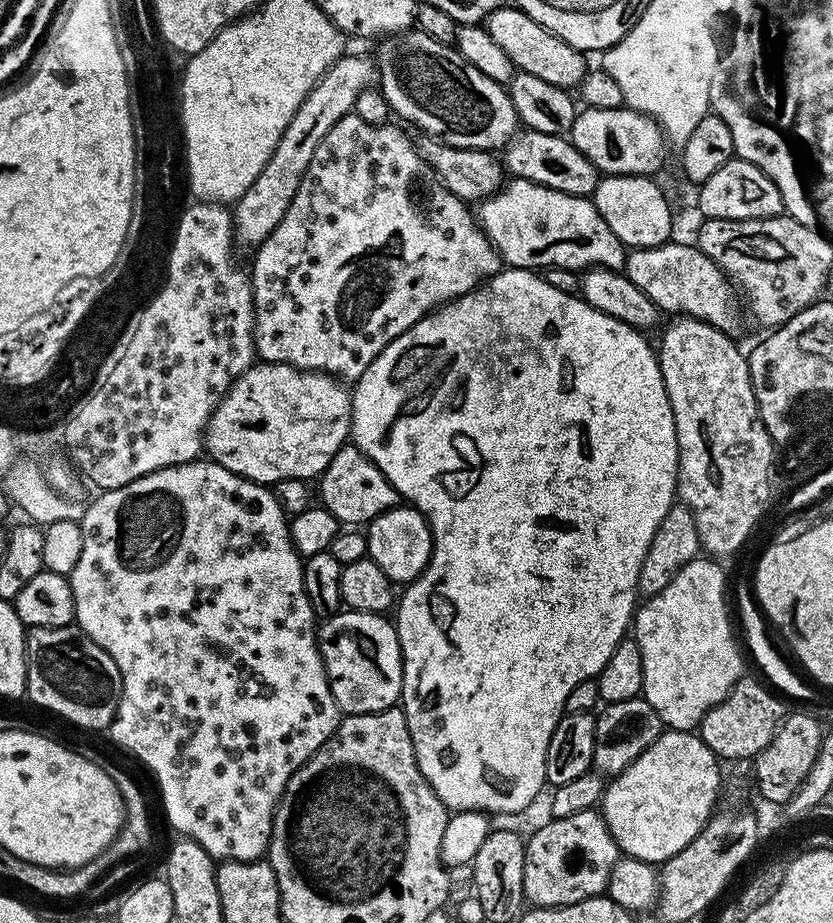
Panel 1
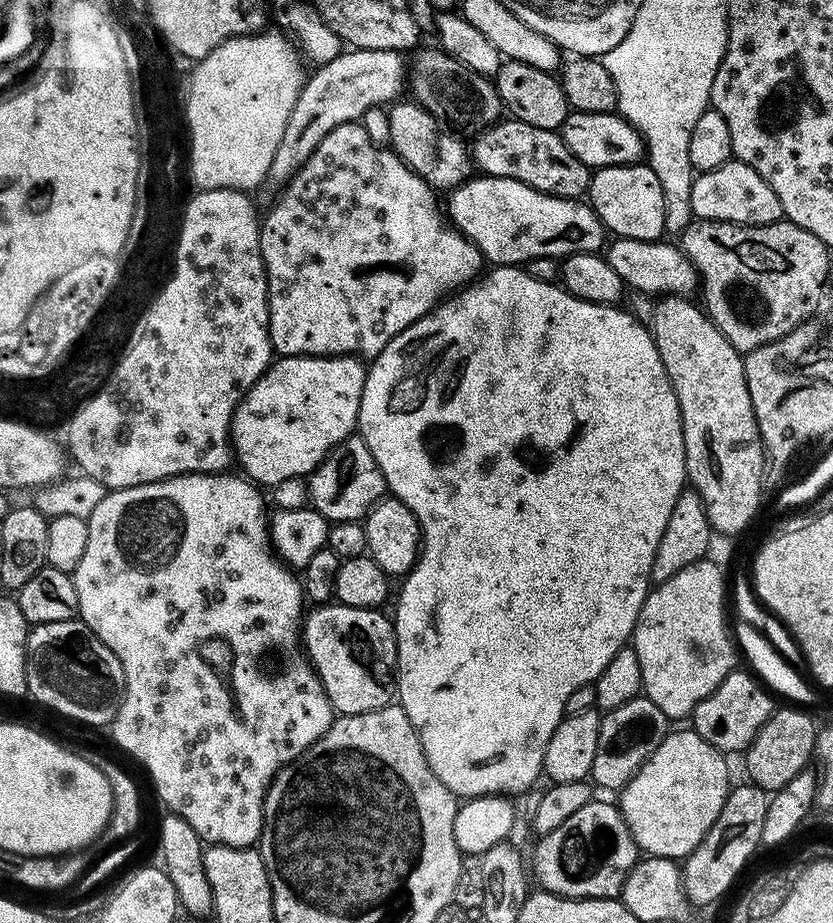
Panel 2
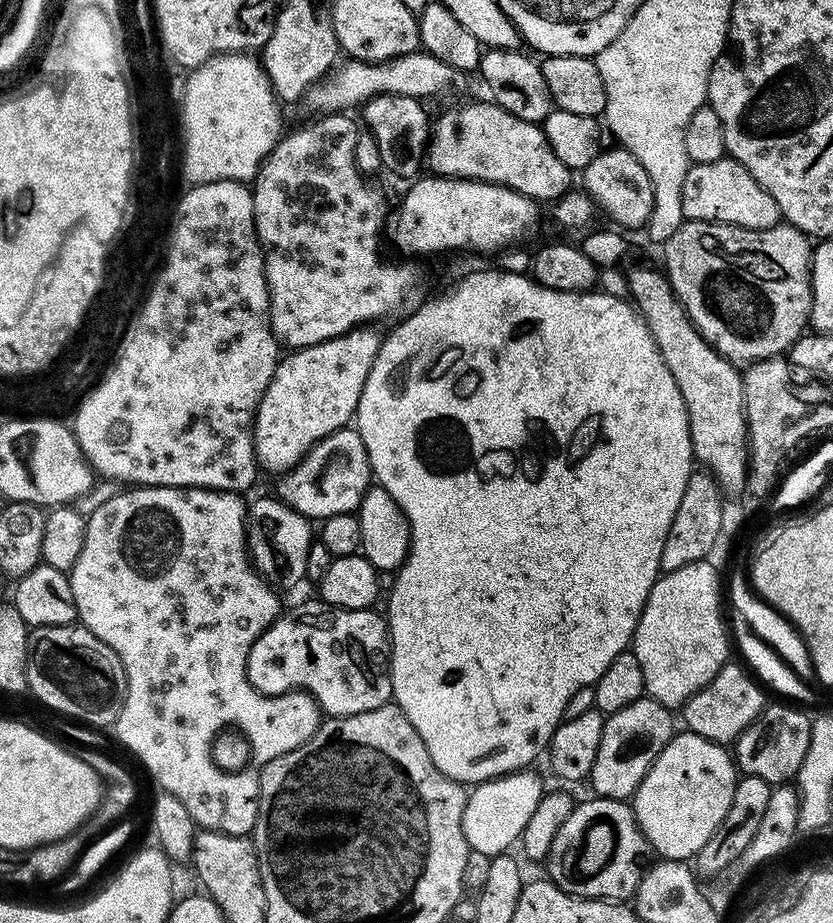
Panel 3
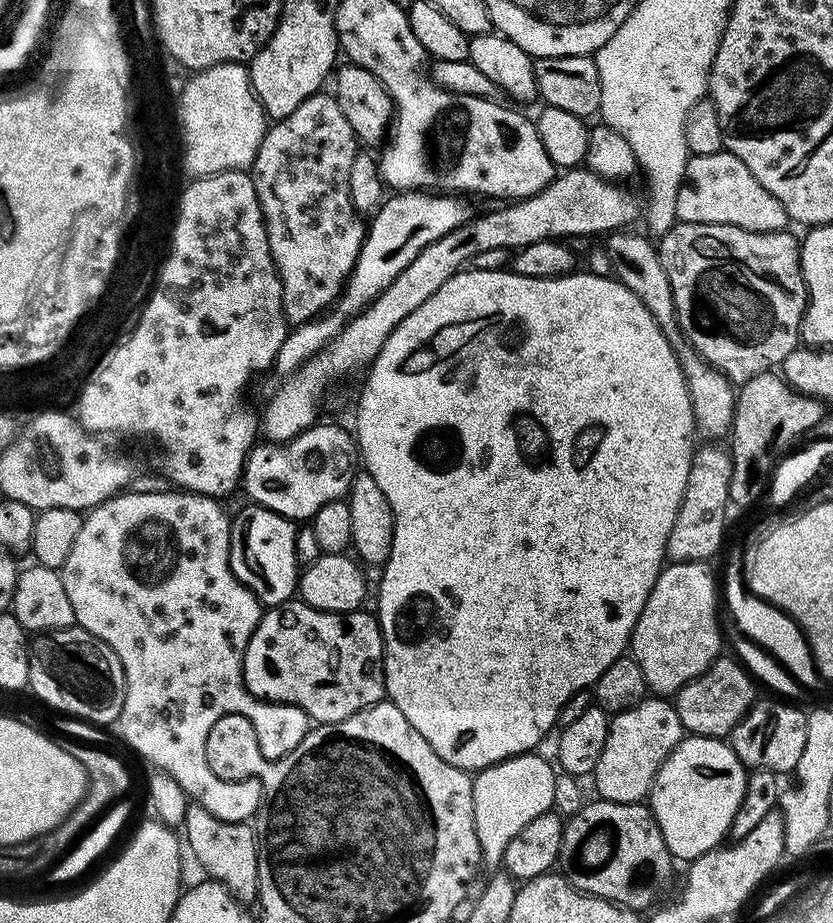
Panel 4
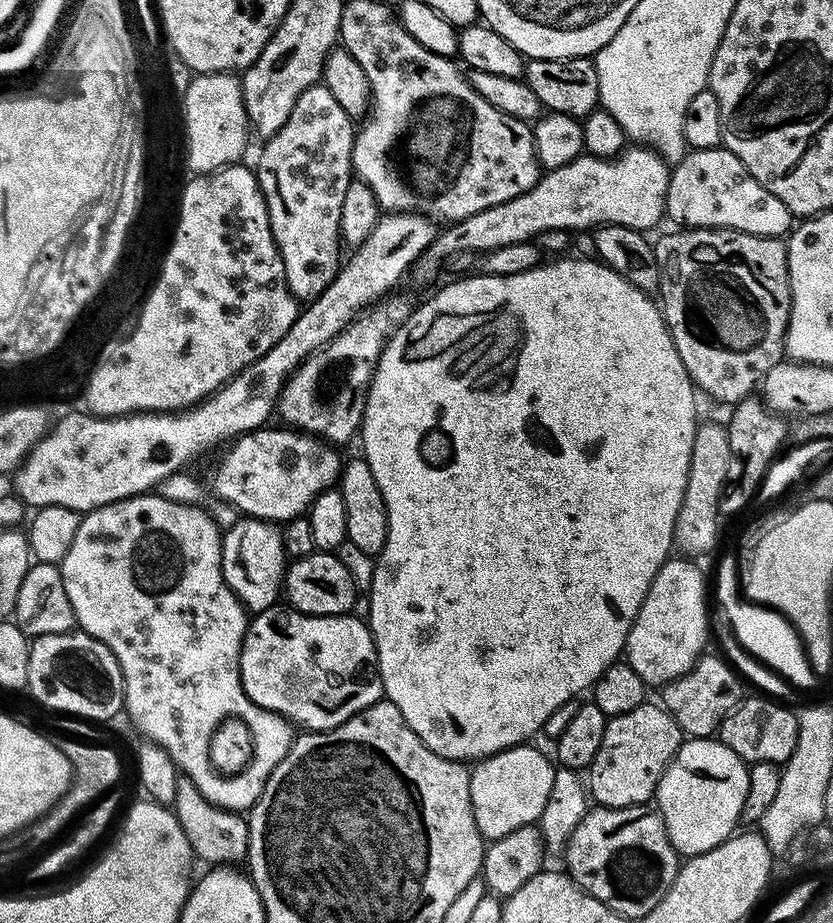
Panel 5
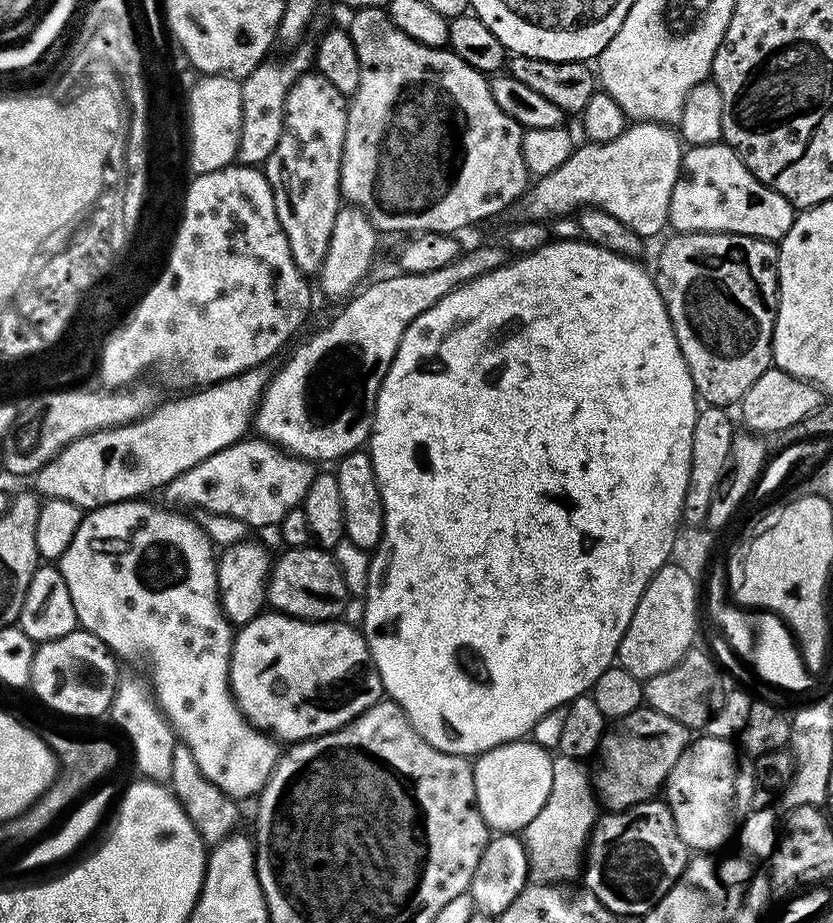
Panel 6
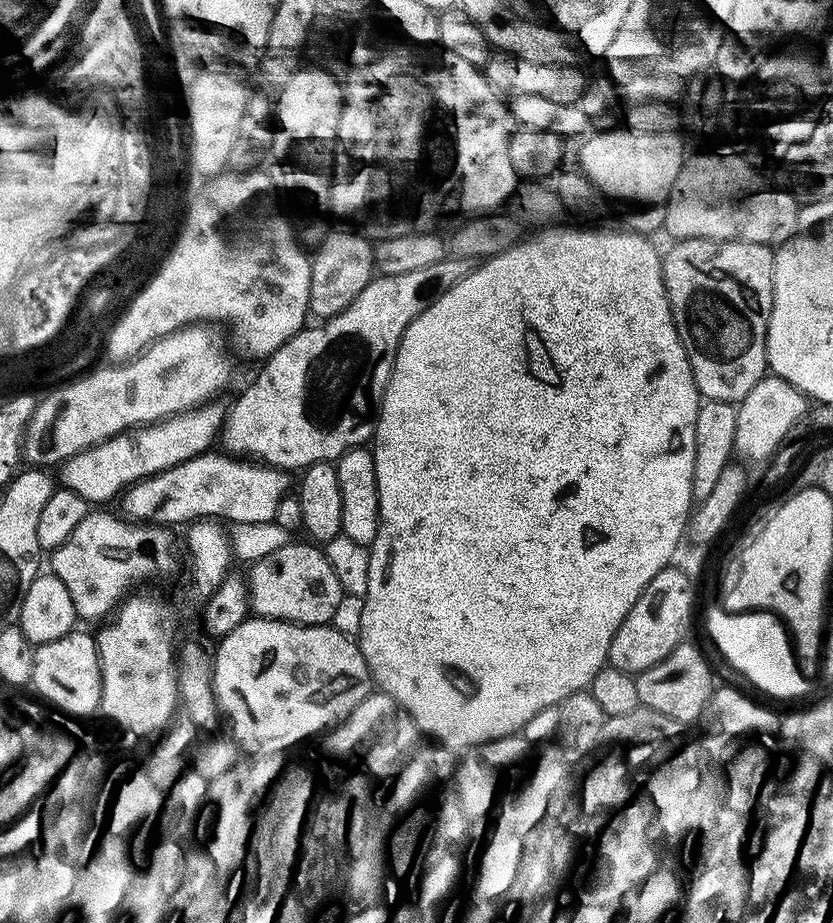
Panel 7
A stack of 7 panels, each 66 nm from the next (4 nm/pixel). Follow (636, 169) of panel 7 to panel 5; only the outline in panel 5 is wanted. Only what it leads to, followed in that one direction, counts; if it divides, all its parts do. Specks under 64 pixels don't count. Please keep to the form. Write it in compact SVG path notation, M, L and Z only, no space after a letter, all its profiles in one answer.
M628 146L611 158L581 154L566 166L558 166L545 171L530 190L506 202L498 202L498 206L490 206L478 214L470 214L470 218L449 223L445 227L448 229L445 232L443 229L428 245L427 250L416 259L416 263L410 269L410 276L413 276L418 283L424 284L439 270L443 260L447 261L458 251L464 251L467 254L483 254L495 248L510 246L514 242L527 244L546 230L562 230L563 228L595 230L602 224L617 224L647 233L648 228L654 227L660 219L662 221L665 219L664 203L668 193L669 175L670 168L664 157L647 146Z

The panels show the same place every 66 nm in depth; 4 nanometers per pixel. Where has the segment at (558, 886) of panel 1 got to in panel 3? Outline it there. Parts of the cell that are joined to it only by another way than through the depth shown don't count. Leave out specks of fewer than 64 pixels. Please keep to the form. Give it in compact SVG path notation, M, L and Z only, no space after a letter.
M591 799L585 804L577 803L572 809L570 818L566 818L558 834L554 834L554 842L546 857L547 879L558 885L563 892L569 892L571 896L583 896L586 900L631 901L646 871L644 855L649 855L650 852L648 839L641 834L640 828L636 825L636 815L625 801Z

